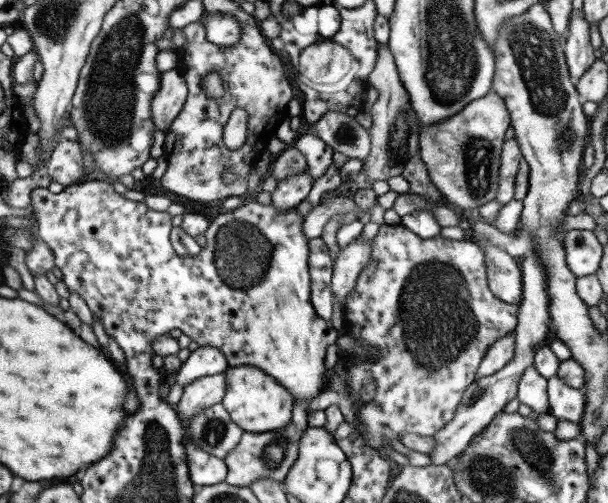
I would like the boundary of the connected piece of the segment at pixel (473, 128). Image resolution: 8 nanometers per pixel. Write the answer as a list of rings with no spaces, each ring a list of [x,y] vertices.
[[[494,93],[468,102],[460,112],[438,124],[419,129],[419,151],[432,184],[448,202],[472,210],[493,201],[498,188],[499,159],[505,130],[510,125],[504,101]]]

